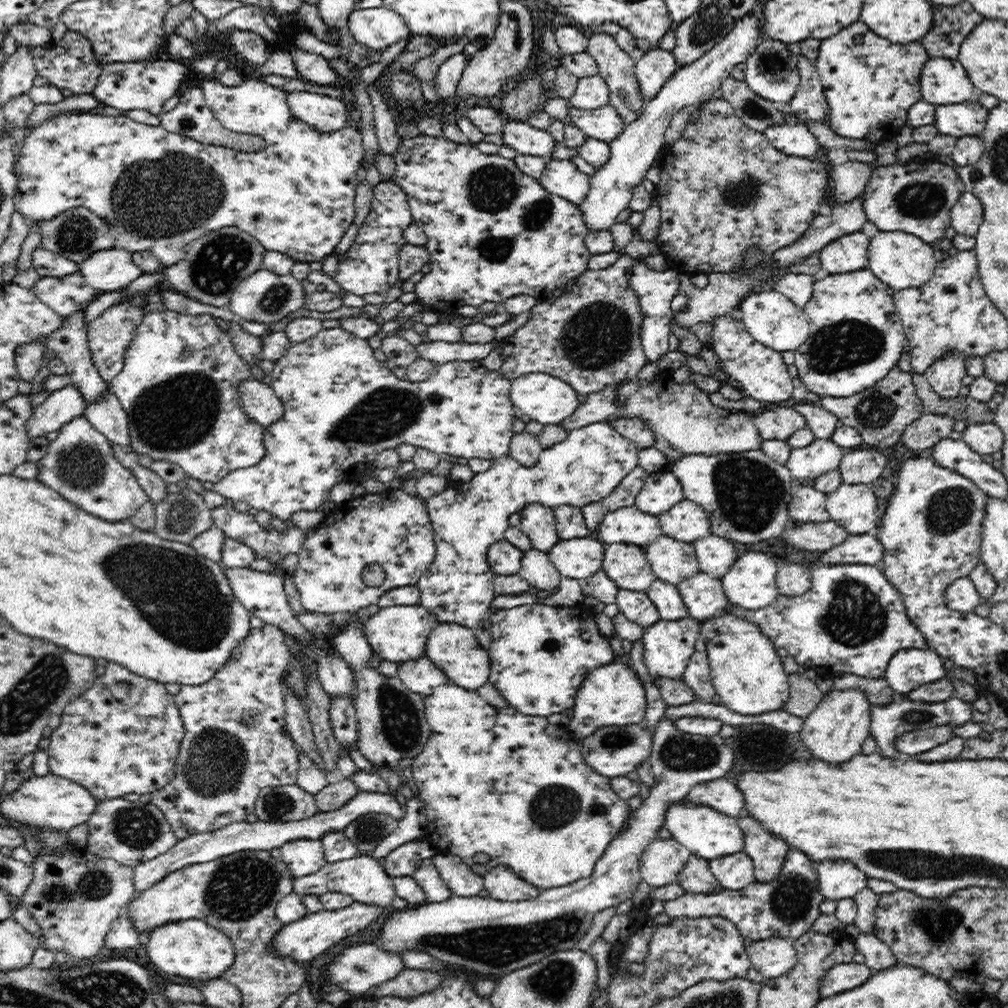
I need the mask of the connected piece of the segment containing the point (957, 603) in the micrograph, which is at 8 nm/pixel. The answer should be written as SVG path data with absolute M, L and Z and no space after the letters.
M970 577L957 578L946 587L944 603L946 607L964 614L973 614L974 608L980 606L982 600Z

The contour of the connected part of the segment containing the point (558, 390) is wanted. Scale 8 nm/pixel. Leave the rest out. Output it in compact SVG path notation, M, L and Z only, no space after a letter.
M530 372L512 381L510 398L520 414L530 416L540 424L559 424L565 421L581 405L577 392L560 377L546 372Z

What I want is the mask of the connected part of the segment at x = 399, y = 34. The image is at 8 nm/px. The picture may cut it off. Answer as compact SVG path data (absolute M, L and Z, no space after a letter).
M383 6L352 11L347 24L357 42L374 50L384 51L402 38L412 36L406 21L397 12Z

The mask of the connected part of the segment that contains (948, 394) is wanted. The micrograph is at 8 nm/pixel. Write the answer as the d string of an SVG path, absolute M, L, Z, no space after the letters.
M954 351L926 370L925 377L941 399L950 400L960 394L962 378L967 374L965 362L964 355Z

